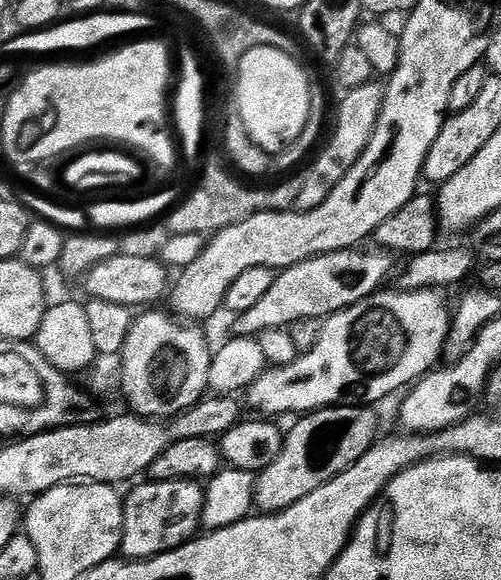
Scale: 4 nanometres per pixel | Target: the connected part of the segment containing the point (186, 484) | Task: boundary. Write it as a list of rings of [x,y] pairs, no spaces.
[[[190,479],[140,482],[123,500],[125,525],[119,554],[128,561],[153,559],[155,555],[177,551],[183,543],[197,538],[202,527],[204,487],[199,482]]]

